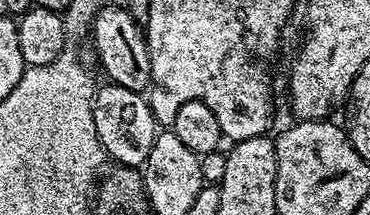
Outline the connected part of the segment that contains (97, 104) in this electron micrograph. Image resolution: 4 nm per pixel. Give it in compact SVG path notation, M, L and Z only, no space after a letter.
M111 83L99 86L96 91L94 100L92 101L92 110L94 111L94 127L98 133L99 142L102 143L105 154L112 160L116 159L116 163L127 168L139 168L143 166L146 158L149 157L150 147L158 132L156 120L153 113L149 109L147 98L138 92L132 92L129 88Z

